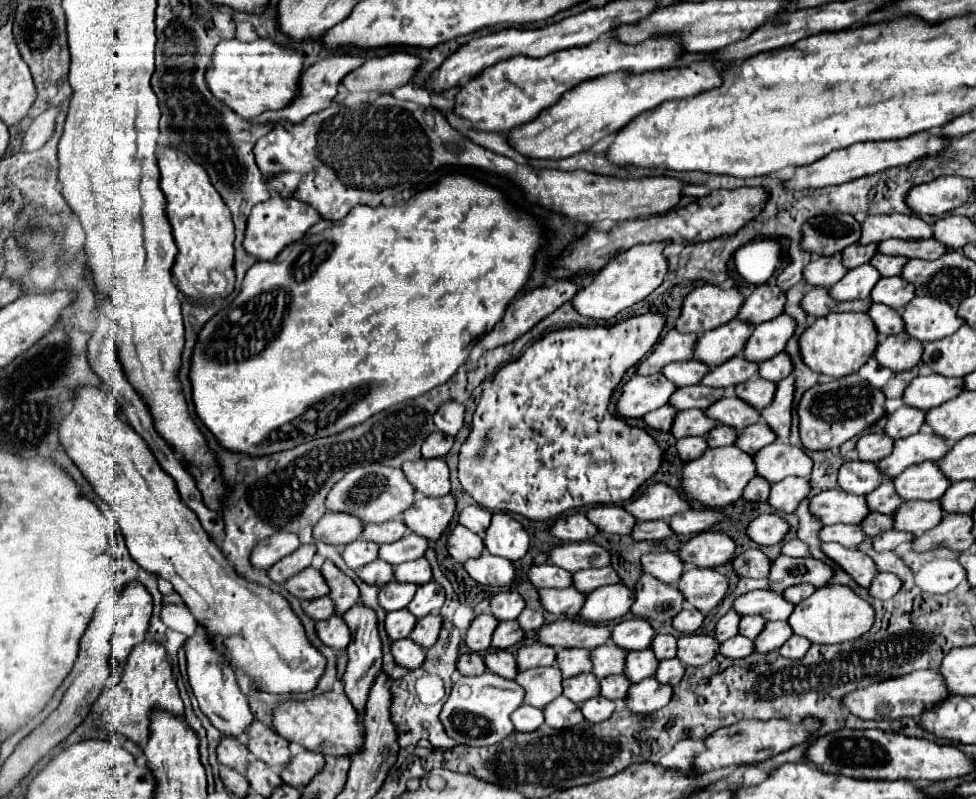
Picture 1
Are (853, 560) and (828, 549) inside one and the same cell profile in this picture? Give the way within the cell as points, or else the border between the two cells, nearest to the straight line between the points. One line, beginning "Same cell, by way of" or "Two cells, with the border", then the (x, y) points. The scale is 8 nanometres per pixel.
Same cell, by way of (841, 559)

